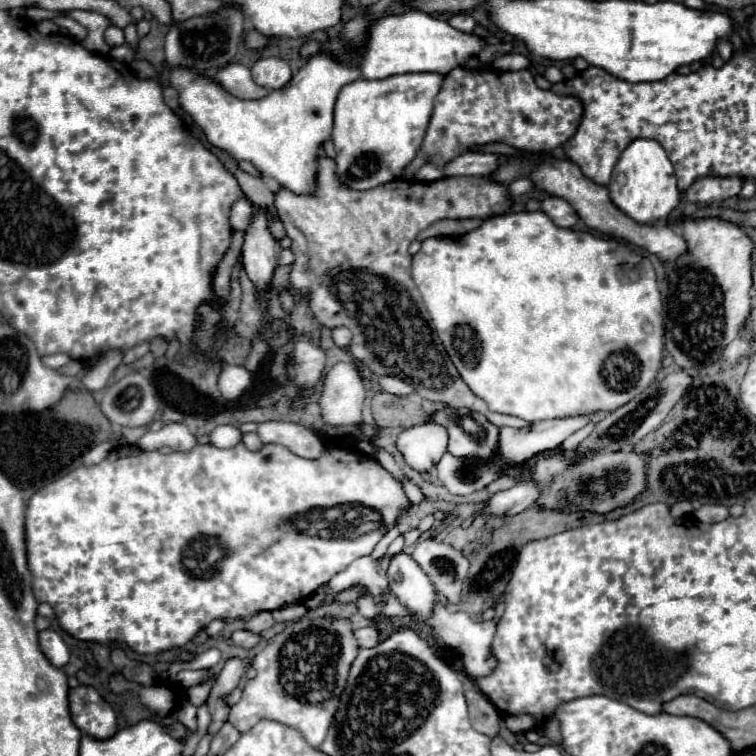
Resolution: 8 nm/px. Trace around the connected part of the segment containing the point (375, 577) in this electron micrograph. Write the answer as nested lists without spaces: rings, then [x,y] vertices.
[[[364,555],[364,557],[356,559],[346,571],[342,571],[334,579],[330,579],[329,591],[325,597],[324,605],[331,604],[333,598],[352,583],[366,585],[374,595],[388,591],[388,579],[378,573],[378,561],[372,555]]]

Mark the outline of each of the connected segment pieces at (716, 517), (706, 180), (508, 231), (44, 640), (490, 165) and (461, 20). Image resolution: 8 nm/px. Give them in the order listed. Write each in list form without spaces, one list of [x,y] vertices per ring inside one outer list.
[[[702,505],[700,509],[694,511],[694,517],[702,523],[718,523],[718,521],[724,521],[728,519],[728,507],[722,507],[722,505]]]
[[[702,177],[690,185],[690,191],[686,191],[686,197],[690,203],[696,205],[712,205],[716,201],[724,201],[728,197],[734,197],[740,193],[742,179],[734,177]]]
[[[522,211],[508,217],[494,217],[486,221],[476,231],[464,235],[460,241],[440,241],[424,239],[420,251],[412,259],[412,279],[424,299],[424,305],[434,321],[438,337],[442,339],[452,363],[458,367],[464,383],[486,401],[490,411],[514,415],[530,423],[542,419],[564,419],[574,415],[590,415],[598,411],[614,411],[636,395],[640,395],[658,373],[658,363],[662,367],[662,349],[664,349],[664,323],[662,323],[662,297],[656,285],[656,273],[648,259],[634,253],[628,245],[618,243],[616,239],[602,239],[586,231],[562,229],[552,223],[552,219],[542,211]]]
[[[46,629],[46,631],[40,631],[38,633],[38,643],[40,643],[40,649],[42,653],[48,657],[48,661],[54,665],[54,667],[64,667],[70,659],[70,653],[68,653],[68,647],[66,643],[62,641],[62,637],[52,631],[52,629]]]
[[[464,153],[452,159],[442,171],[446,177],[454,175],[490,175],[500,167],[500,155],[494,153]]]
[[[460,13],[460,15],[452,15],[450,17],[450,21],[448,21],[454,29],[458,29],[458,31],[462,31],[462,33],[472,33],[472,29],[474,29],[474,19],[470,17],[470,15],[464,15],[464,13]]]

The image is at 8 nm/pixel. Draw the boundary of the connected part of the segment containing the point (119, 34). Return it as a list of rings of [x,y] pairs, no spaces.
[[[108,27],[106,33],[104,33],[104,41],[110,47],[118,47],[118,45],[124,43],[124,31],[118,31],[118,27]]]

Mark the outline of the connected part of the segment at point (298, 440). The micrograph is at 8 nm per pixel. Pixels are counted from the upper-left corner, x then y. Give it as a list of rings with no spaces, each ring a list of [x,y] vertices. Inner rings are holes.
[[[266,421],[258,425],[258,437],[262,443],[276,443],[290,449],[294,455],[304,459],[318,459],[326,445],[324,441],[304,425],[286,421]]]

